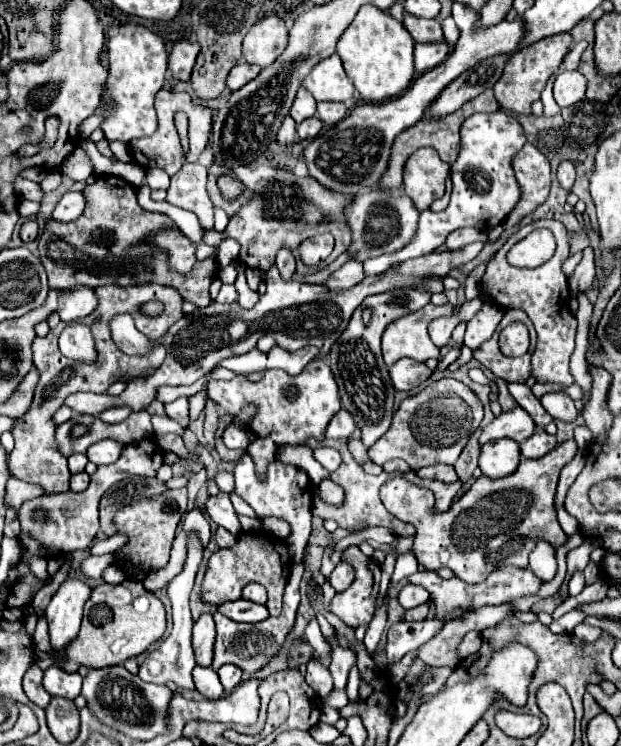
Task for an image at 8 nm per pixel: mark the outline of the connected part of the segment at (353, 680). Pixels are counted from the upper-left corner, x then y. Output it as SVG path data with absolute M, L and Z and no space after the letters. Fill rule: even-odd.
M357 665L351 667L349 671L349 681L347 681L346 692L350 703L355 702L355 697L357 697L357 689L359 689L359 683L361 683L361 677L359 677L359 669Z

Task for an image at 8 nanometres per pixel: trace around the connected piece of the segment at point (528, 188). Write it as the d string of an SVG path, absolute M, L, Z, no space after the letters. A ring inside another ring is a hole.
M525 143L521 151L511 161L515 169L515 177L523 189L523 201L519 201L519 209L507 217L503 229L515 227L525 215L537 209L549 195L551 189L551 165L549 159L543 157L531 143Z

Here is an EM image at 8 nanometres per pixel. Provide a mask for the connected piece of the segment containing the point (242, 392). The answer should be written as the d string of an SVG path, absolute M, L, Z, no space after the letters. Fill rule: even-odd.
M311 361L299 375L289 375L283 369L269 369L259 383L249 383L245 377L237 375L231 381L209 381L209 397L237 415L243 405L255 403L259 413L251 421L251 431L257 437L271 437L275 445L301 445L307 437L323 439L327 423L341 409L337 383L325 361Z

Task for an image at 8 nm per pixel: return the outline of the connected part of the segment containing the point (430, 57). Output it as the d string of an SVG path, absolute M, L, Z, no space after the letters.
M447 41L415 43L415 71L425 73L425 71L437 67L439 63L443 63L443 59L449 55L449 51L451 51L451 47Z

